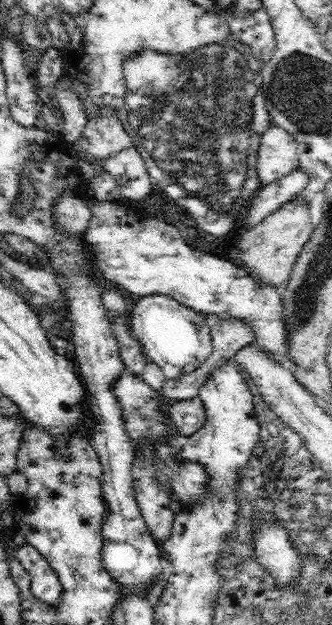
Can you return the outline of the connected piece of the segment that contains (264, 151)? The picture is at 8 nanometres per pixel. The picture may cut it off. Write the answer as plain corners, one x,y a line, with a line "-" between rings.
271,122
260,136
256,154
260,186
271,184
299,167
297,145
293,135

